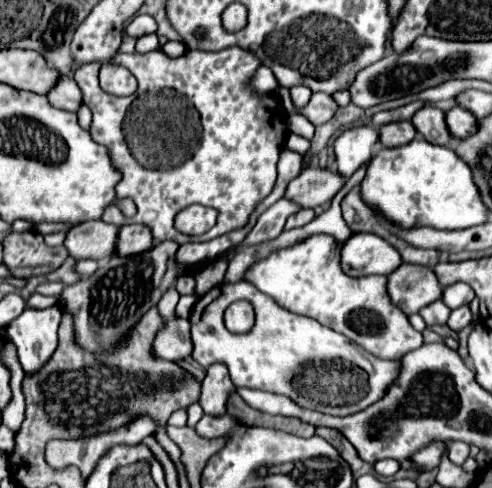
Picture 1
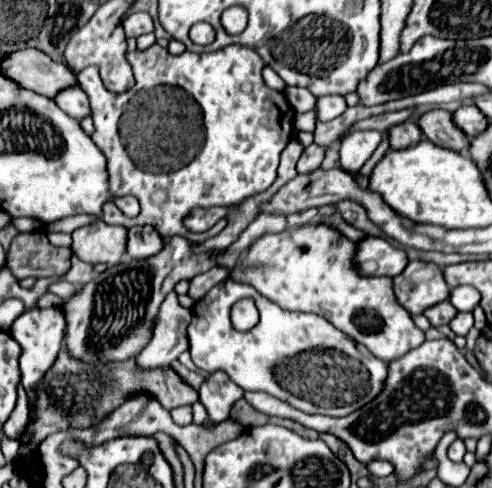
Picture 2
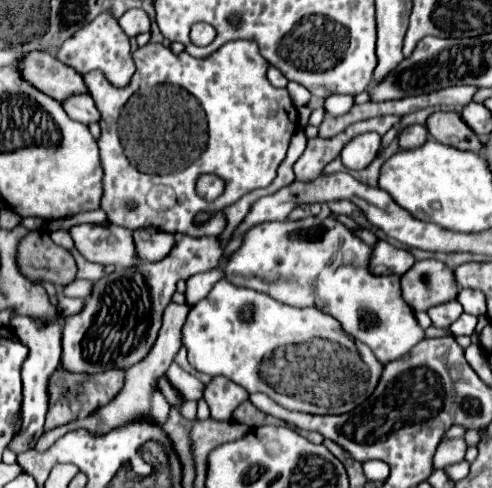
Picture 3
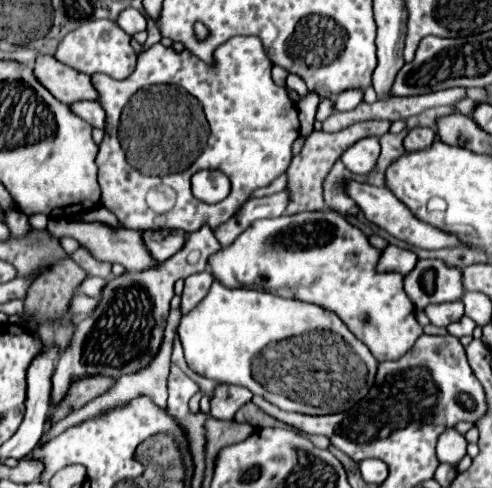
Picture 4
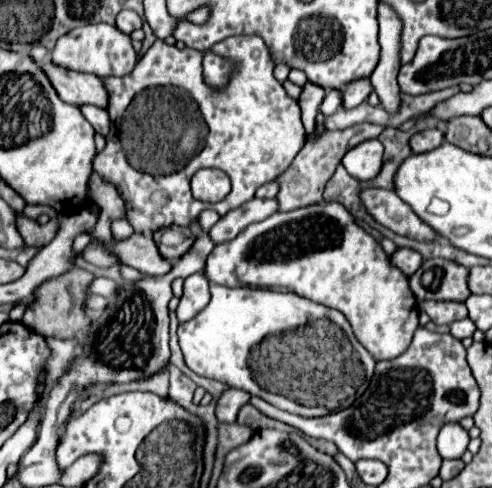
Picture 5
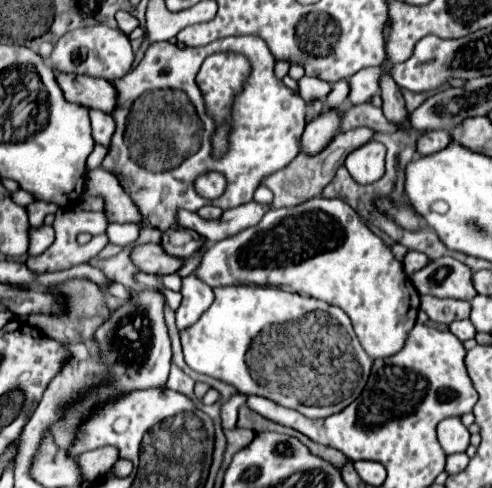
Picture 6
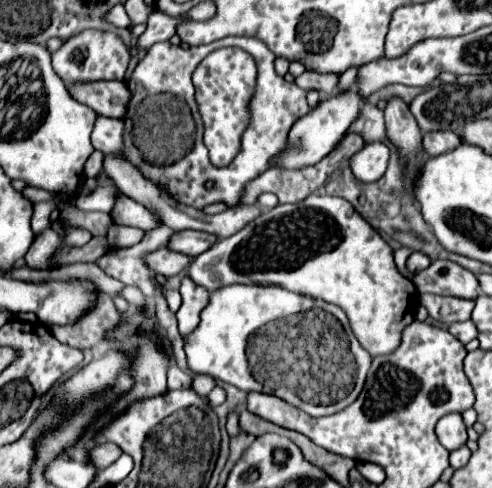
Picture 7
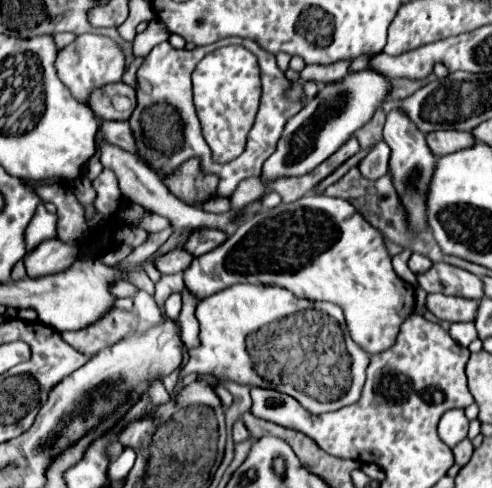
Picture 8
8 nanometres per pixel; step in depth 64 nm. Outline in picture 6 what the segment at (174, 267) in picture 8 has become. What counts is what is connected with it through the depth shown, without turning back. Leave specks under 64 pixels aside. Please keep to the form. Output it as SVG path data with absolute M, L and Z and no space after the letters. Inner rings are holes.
M140 244L140 246L134 246L130 250L130 260L134 262L134 266L142 272L148 272L148 274L158 274L158 276L166 276L166 274L174 274L180 266L182 266L182 260L180 258L174 258L170 254L166 254L158 244Z

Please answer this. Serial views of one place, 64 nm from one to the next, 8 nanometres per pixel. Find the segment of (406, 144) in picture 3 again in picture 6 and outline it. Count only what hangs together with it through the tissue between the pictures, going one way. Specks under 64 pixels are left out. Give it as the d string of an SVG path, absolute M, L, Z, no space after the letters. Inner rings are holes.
M430 130L430 132L426 132L426 134L422 134L418 138L416 152L422 154L422 156L434 154L434 152L446 148L450 142L452 142L452 138L450 138L448 132L444 132L444 130Z

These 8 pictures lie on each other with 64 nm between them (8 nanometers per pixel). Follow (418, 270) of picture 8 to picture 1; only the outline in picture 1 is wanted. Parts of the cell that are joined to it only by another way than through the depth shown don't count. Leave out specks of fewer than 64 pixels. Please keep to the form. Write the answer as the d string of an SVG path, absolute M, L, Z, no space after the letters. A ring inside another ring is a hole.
M352 234L340 250L340 266L348 276L360 278L370 274L392 274L402 264L396 248L376 234Z

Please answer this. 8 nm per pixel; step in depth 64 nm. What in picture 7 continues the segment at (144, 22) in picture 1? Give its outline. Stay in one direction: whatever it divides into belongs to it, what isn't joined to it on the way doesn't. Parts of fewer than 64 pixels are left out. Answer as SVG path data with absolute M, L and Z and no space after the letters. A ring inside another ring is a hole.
M122 4L114 6L114 8L108 12L106 18L108 18L114 26L118 26L118 28L130 28L130 26L132 26L132 24L130 24L130 18L128 18L128 14L126 14L126 10L124 10Z

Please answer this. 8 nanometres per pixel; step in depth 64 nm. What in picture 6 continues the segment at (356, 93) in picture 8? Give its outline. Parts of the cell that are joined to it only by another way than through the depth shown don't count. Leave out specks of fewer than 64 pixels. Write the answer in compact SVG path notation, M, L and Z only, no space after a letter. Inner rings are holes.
M326 110L322 116L314 118L310 124L306 124L306 130L302 134L302 152L316 154L324 150L324 146L334 138L340 126L340 112Z

